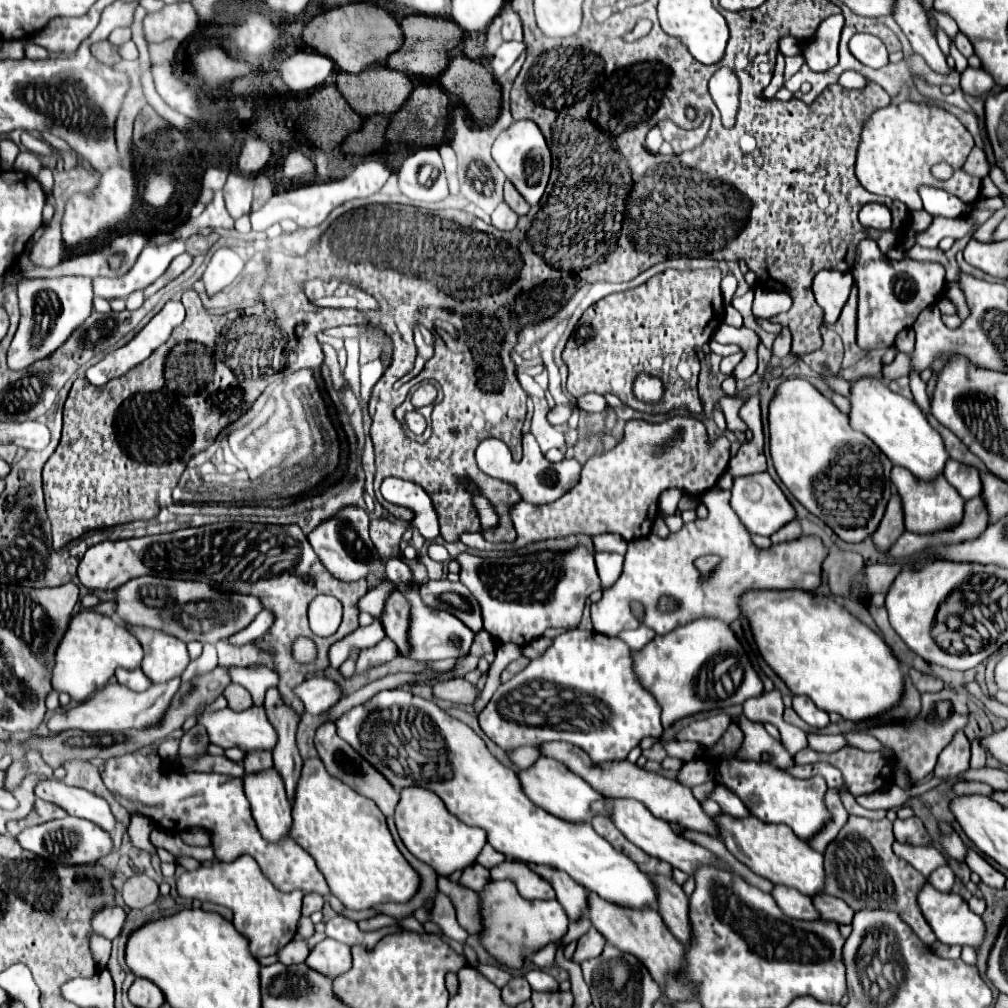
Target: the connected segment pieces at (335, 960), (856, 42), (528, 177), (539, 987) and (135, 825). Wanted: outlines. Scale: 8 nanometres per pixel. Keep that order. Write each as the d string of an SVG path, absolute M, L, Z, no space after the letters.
M326 938L314 946L310 956L306 958L306 964L330 978L336 978L338 974L350 970L352 966L352 946Z
M854 34L850 38L848 46L850 46L852 56L856 60L860 60L864 66L882 68L890 62L884 42L880 42L880 38L872 36L872 34Z
M518 120L510 128L506 128L492 146L492 158L506 174L506 178L516 186L516 190L526 198L526 202L530 202L532 206L540 202L550 178L552 158L540 128L532 120Z
M530 970L524 974L524 978L528 980L530 988L536 992L556 992L558 990L558 982L544 970Z
M142 814L130 816L130 826L128 826L130 840L132 840L138 848L148 850L148 852L156 852L156 848L154 848L152 842L150 842L150 830L152 830L152 828L154 828L154 824L152 824L146 816L142 816Z

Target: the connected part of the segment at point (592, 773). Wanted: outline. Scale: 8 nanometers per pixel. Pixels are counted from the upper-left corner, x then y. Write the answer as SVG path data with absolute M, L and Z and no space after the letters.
M548 742L540 750L542 750L544 756L550 756L550 758L560 760L562 764L566 764L574 774L584 778L594 790L598 790L606 798L632 798L632 800L638 800L656 818L662 818L666 822L676 822L676 824L680 824L680 826L684 826L688 830L704 832L704 834L708 834L712 838L720 838L720 830L718 830L716 820L702 810L702 804L694 798L692 790L682 786L682 784L678 784L676 780L664 778L664 776L654 774L654 772L646 772L646 770L638 768L636 764L630 764L628 760L592 764L590 758L580 748L570 746L568 742Z

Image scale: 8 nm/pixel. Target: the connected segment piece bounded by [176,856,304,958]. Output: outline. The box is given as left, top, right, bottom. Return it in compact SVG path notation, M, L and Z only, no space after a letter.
M240 856L234 862L214 862L212 866L200 866L192 872L184 872L176 878L178 896L190 900L208 900L226 906L234 914L234 928L248 938L254 958L276 954L286 942L296 936L296 922L302 908L302 890L282 892L260 870L252 856Z

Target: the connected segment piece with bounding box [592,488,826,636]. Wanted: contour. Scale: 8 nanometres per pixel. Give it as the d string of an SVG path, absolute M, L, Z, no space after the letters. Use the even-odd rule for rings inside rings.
M708 490L702 494L702 502L708 508L706 520L694 520L682 526L680 532L670 534L666 540L650 534L646 538L638 538L628 544L628 552L624 558L624 570L618 582L604 590L602 598L592 604L592 622L594 630L606 636L618 636L622 630L638 628L640 622L634 618L630 610L630 602L638 600L644 604L644 624L652 628L656 634L668 634L674 626L686 624L694 618L714 616L724 622L734 622L740 618L740 600L742 594L750 590L806 590L812 592L822 576L820 564L826 558L826 548L816 536L802 536L792 542L782 542L760 550L750 540L750 534L734 514L728 504L728 490ZM714 554L720 556L718 566L702 576L694 566L698 556ZM668 596L678 602L676 610L662 612L658 610L658 600Z

